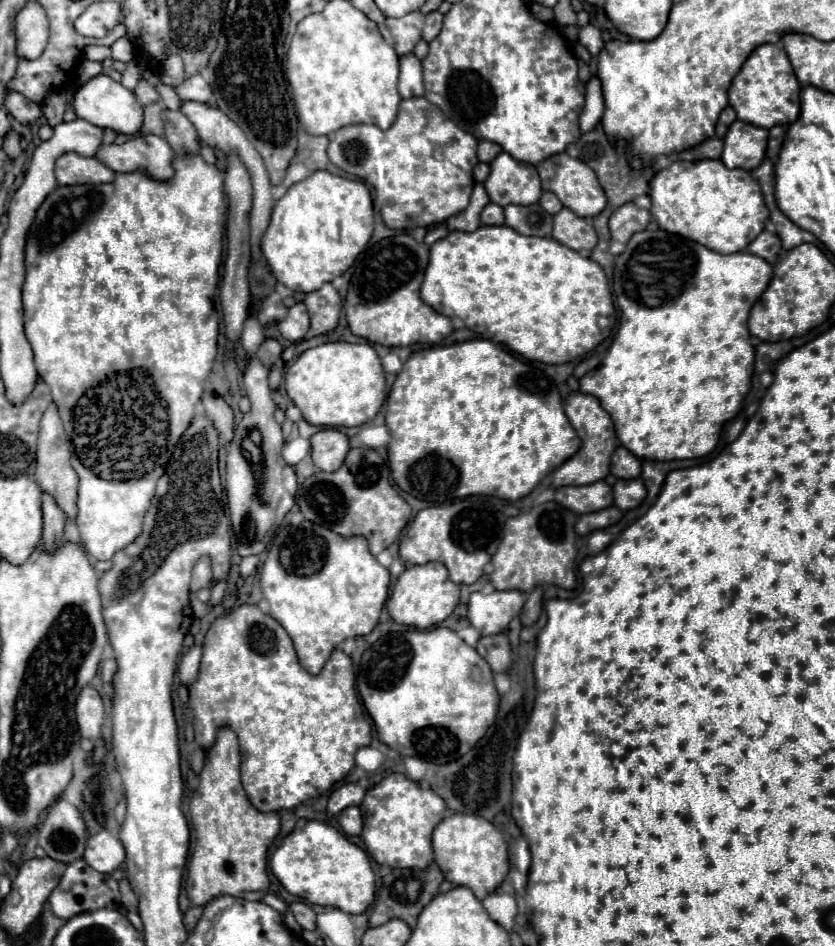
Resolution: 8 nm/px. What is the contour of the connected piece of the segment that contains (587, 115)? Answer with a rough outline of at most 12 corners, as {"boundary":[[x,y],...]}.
{"boundary":[[598,77],[586,85],[580,113],[582,133],[592,131],[604,113]]}

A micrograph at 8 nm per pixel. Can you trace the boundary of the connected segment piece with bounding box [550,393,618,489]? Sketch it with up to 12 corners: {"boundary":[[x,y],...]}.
{"boundary":[[570,393],[564,411],[582,447],[550,485],[590,485],[608,475],[618,445],[596,397]]}

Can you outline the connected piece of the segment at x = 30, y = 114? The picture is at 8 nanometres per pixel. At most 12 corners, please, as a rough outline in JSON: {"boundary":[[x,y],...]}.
{"boundary":[[14,91],[4,107],[26,127],[44,115],[40,105]]}

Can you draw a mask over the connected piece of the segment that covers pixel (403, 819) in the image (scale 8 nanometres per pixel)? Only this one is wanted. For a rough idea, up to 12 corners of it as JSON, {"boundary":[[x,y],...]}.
{"boundary":[[392,773],[366,793],[362,839],[376,863],[428,867],[448,813]]}

